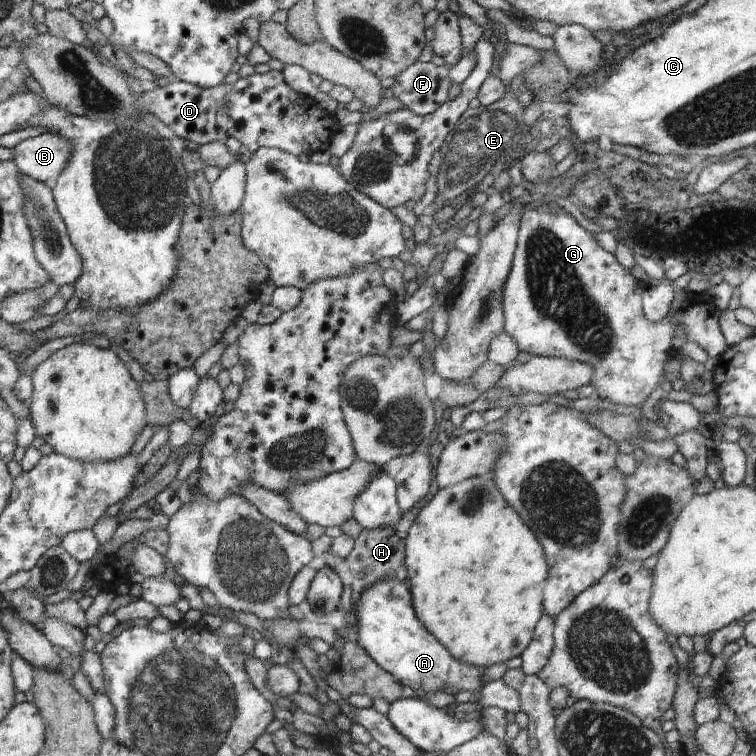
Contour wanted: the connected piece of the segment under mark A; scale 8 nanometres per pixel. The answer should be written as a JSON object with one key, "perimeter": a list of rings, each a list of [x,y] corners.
{"perimeter":[[[386,580],[370,586],[357,602],[357,643],[366,654],[388,672],[395,682],[413,690],[456,694],[460,690],[479,692],[484,686],[486,667],[470,666],[456,660],[416,618],[409,588],[400,580]]]}

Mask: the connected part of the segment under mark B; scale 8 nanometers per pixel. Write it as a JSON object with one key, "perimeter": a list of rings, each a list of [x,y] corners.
{"perimeter":[[[43,133],[18,142],[13,149],[13,162],[24,175],[40,183],[58,181],[72,156],[72,146],[66,138]]]}

